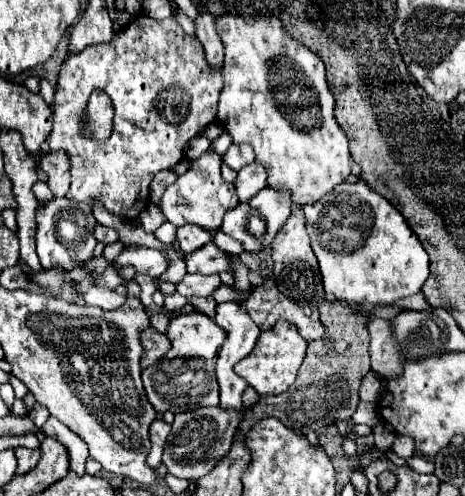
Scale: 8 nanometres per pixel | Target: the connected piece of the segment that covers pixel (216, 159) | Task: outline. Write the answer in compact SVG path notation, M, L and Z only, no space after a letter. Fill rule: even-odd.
M208 150L198 160L192 162L192 166L186 174L178 176L178 180L170 188L166 188L162 202L160 202L160 208L162 208L164 216L168 218L168 222L172 222L174 226L198 224L206 230L218 230L226 210L230 210L238 204L238 196L234 194L234 186L230 182L228 182L228 208L220 200L222 190L226 186L224 178L220 176L220 164L222 164L222 158L218 154L214 154L212 150Z

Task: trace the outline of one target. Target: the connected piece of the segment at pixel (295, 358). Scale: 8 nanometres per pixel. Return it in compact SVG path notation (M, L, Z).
M282 320L282 322L276 322L276 326L272 330L260 334L254 350L246 358L242 358L234 370L258 394L262 394L262 396L264 394L282 394L294 384L298 368L304 360L304 354L306 354L306 340L300 336L300 332L294 324Z

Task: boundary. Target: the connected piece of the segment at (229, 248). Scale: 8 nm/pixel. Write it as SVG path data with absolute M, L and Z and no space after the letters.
M220 230L214 234L214 242L222 248L222 250L226 250L226 252L232 252L232 254L236 254L236 256L240 256L242 252L244 252L244 248L242 248L242 242L238 244L238 240L234 240L234 238L230 238L230 236L226 236L226 234L222 234Z

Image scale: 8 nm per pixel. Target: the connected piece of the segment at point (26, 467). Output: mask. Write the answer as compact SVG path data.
M14 448L16 460L18 460L18 468L16 474L28 474L30 470L36 468L38 460L40 460L40 450L30 450L30 448Z

